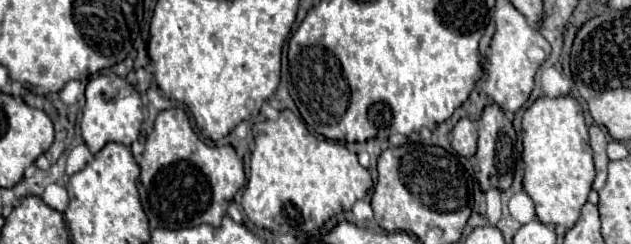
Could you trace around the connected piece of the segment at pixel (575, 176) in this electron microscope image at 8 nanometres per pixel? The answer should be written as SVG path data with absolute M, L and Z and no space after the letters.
M568 95L536 99L522 119L522 143L522 159L526 163L524 191L536 203L538 219L554 227L576 225L596 175L588 145L588 125L578 103Z

